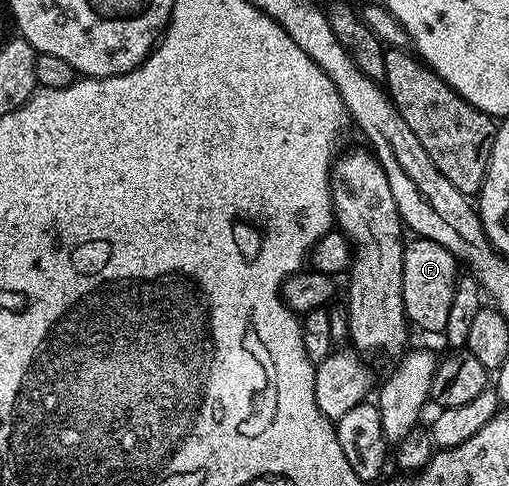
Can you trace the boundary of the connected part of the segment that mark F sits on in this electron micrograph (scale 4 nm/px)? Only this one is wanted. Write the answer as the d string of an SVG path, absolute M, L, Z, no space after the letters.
M412 238L403 248L403 312L407 314L407 322L412 328L420 327L423 331L446 332L449 321L449 304L453 302L453 289L457 278L457 260L445 245L437 245L437 241Z

